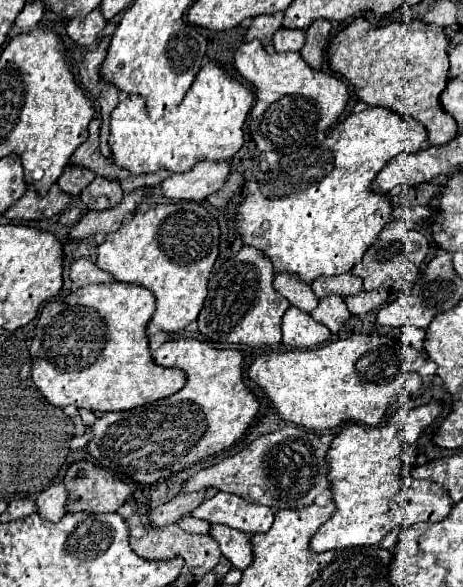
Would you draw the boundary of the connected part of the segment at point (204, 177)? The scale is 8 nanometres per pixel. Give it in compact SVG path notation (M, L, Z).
M223 161L221 165L201 163L189 173L173 173L161 183L163 197L171 201L203 201L223 187L229 171L231 165Z

